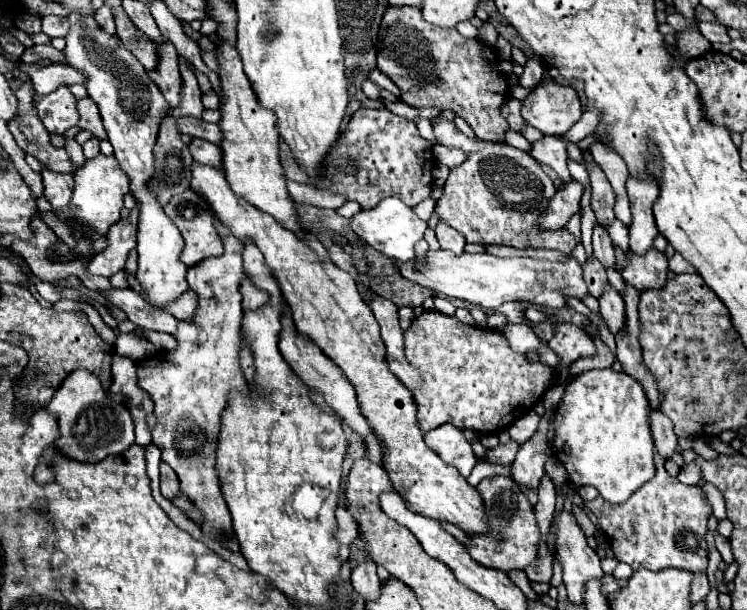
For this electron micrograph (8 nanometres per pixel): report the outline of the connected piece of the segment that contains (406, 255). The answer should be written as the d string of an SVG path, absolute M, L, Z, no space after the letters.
M386 199L386 201L380 201L374 209L370 211L360 211L352 217L352 223L350 223L350 229L362 237L364 243L368 243L372 249L384 253L386 257L390 259L396 259L396 261L402 261L402 263L408 263L408 261L414 261L416 259L416 251L414 251L414 245L416 241L424 239L424 233L428 229L428 223L422 221L412 207L408 207L404 201L400 199Z

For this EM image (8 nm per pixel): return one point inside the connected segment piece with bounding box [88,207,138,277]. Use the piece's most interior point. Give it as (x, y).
(121, 238)

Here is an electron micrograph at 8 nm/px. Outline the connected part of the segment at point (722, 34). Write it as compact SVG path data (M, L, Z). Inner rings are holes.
M698 23L700 33L710 41L710 43L730 43L730 35L728 29L724 25L716 25L716 23Z

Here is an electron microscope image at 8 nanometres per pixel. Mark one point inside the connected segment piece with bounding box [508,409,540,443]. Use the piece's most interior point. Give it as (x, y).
(521, 429)

